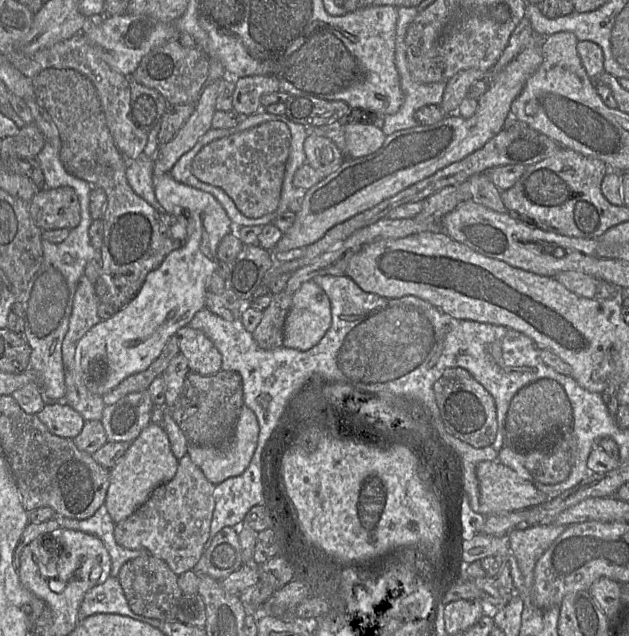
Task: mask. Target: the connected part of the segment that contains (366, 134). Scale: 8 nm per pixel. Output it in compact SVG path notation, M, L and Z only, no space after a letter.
M359 122L345 123L344 135L348 158L359 158L376 152L386 139L382 129Z

